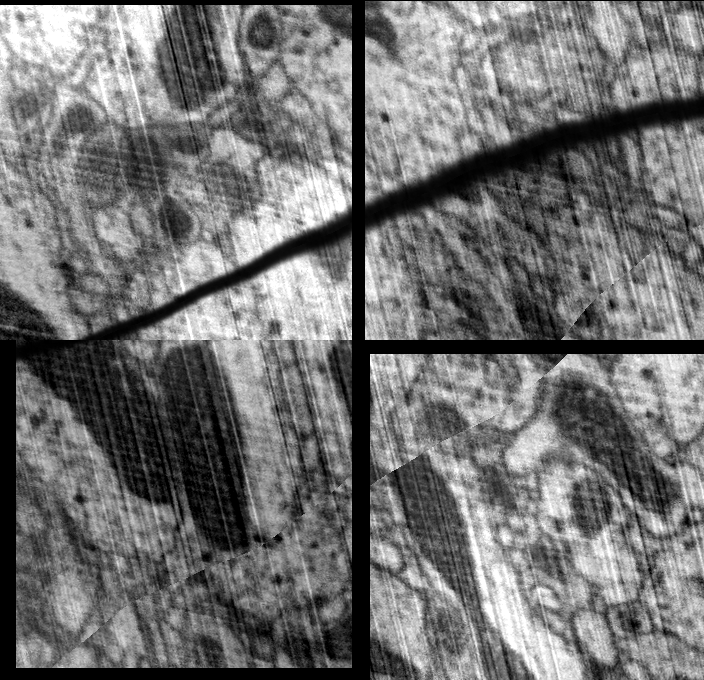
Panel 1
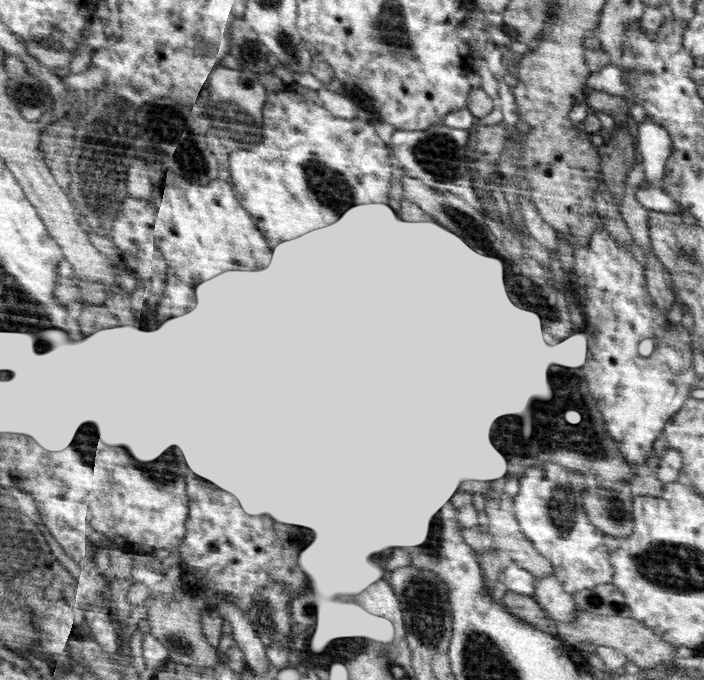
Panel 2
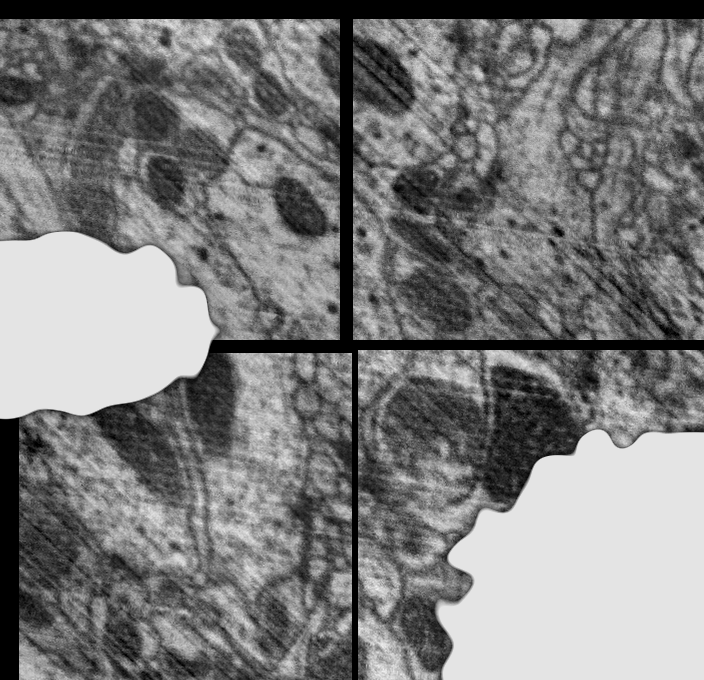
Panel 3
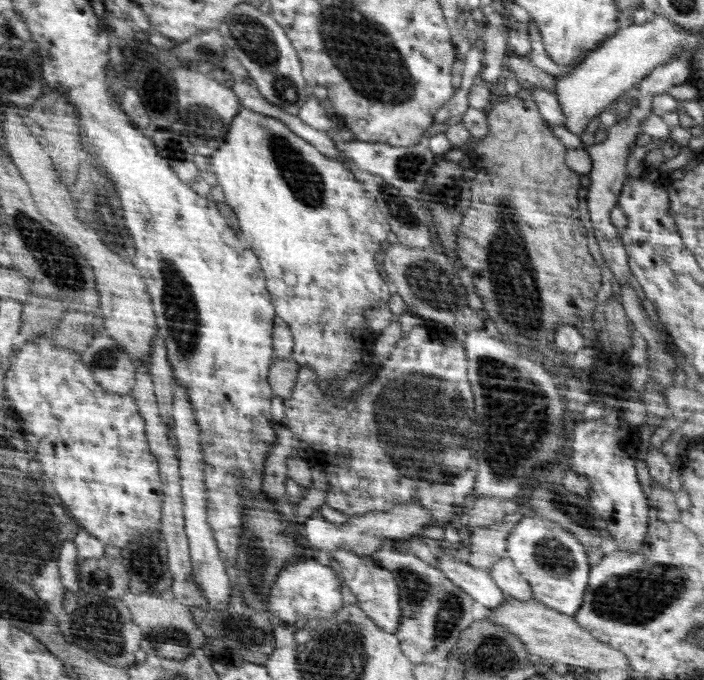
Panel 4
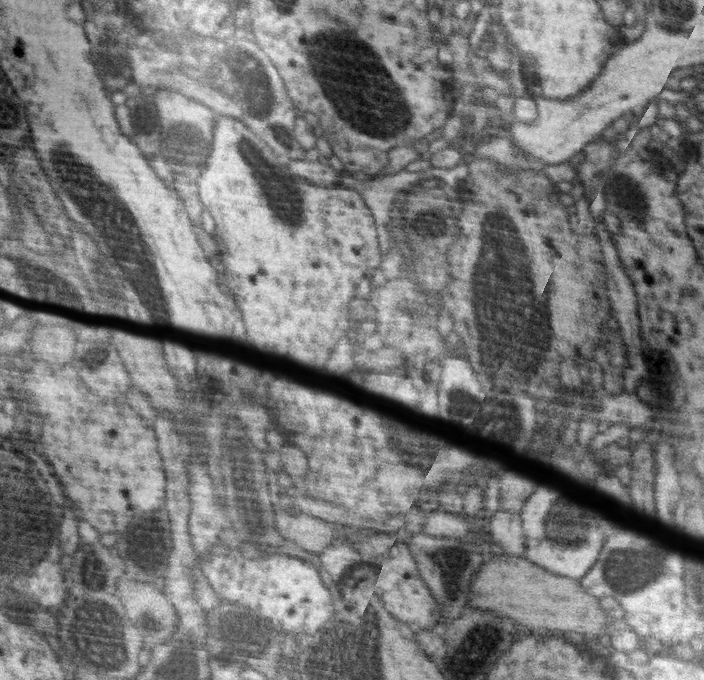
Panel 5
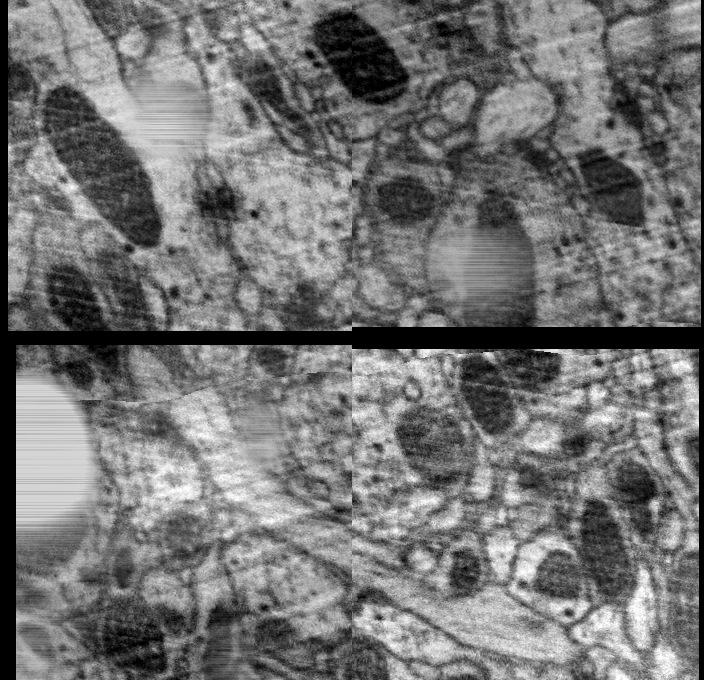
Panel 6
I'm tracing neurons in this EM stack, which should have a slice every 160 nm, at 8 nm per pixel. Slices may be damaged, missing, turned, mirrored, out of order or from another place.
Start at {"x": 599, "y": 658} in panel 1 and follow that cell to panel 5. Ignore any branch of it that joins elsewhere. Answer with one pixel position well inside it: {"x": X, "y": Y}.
{"x": 506, "y": 529}

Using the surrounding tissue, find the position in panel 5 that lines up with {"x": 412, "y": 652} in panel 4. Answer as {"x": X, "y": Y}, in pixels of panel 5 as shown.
{"x": 421, "y": 630}

